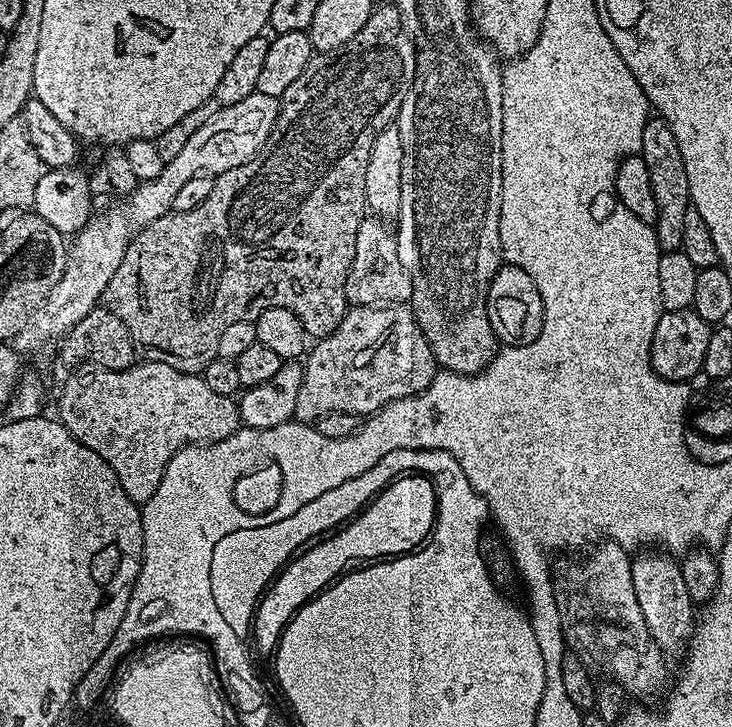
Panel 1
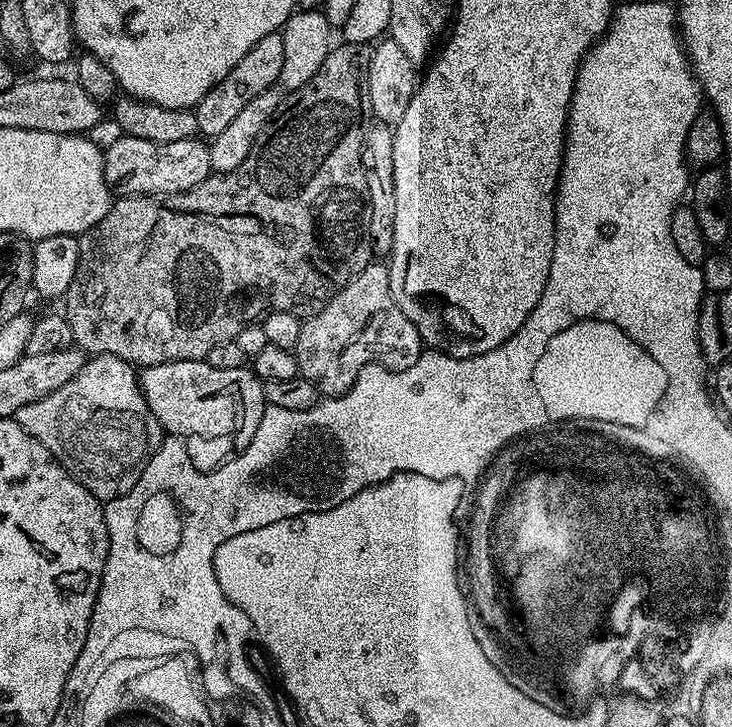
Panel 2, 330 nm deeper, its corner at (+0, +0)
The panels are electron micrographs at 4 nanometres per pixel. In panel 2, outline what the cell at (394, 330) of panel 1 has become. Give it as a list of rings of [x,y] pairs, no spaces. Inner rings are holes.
[[[384,262],[367,264],[361,272],[350,281],[341,292],[334,294],[322,310],[307,317],[302,323],[302,334],[298,338],[298,346],[294,350],[296,361],[300,367],[300,375],[307,380],[325,397],[341,396],[358,378],[358,370],[367,364],[380,364],[391,368],[393,372],[406,370],[418,362],[422,351],[422,341],[414,322],[402,314],[398,302],[390,294],[390,274],[388,265]]]

